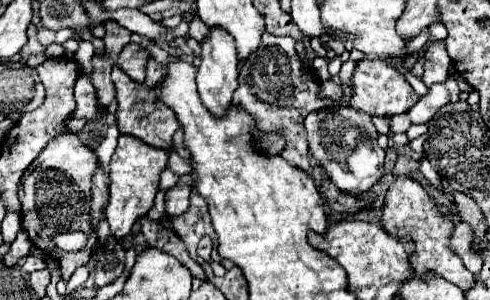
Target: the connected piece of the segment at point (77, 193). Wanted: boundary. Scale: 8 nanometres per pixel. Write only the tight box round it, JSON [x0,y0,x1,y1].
[22,133,98,281]

